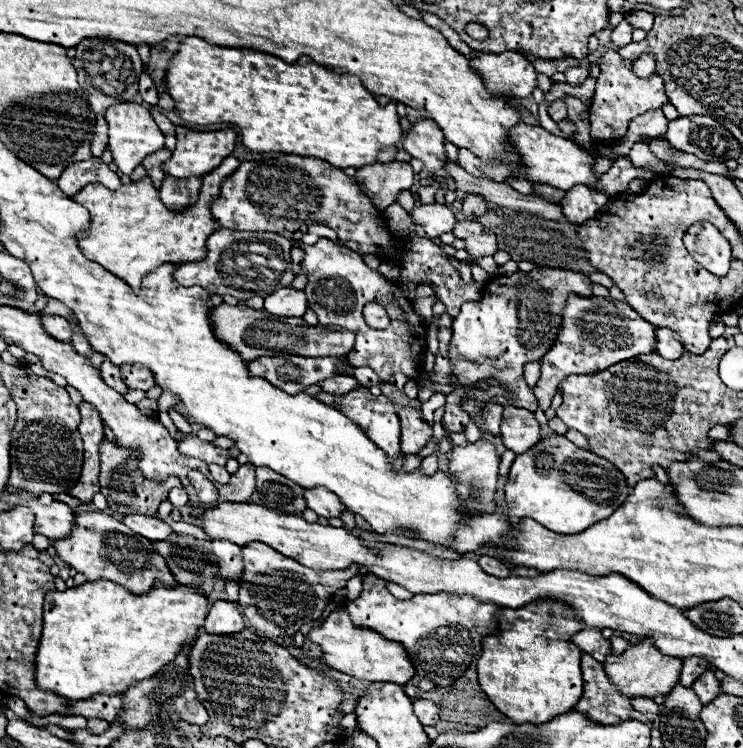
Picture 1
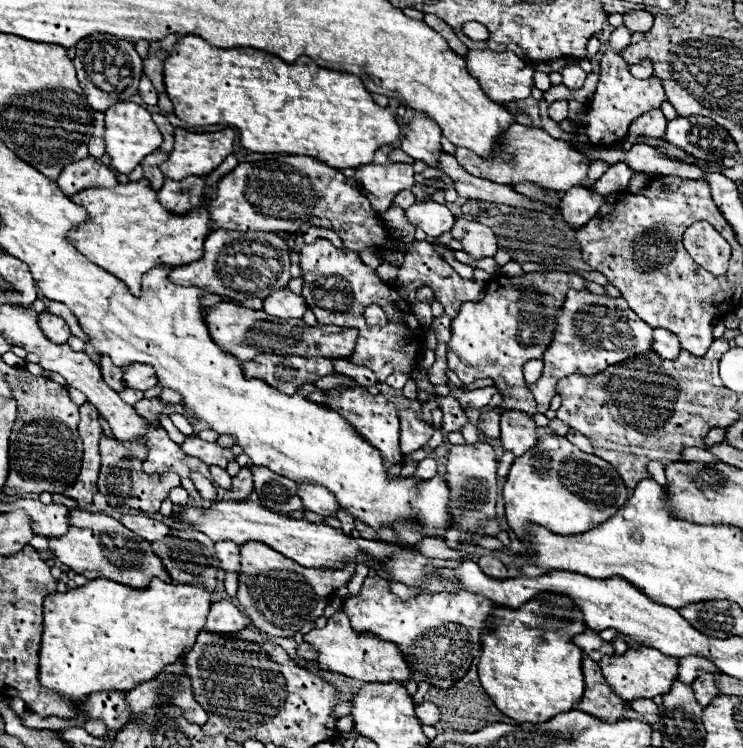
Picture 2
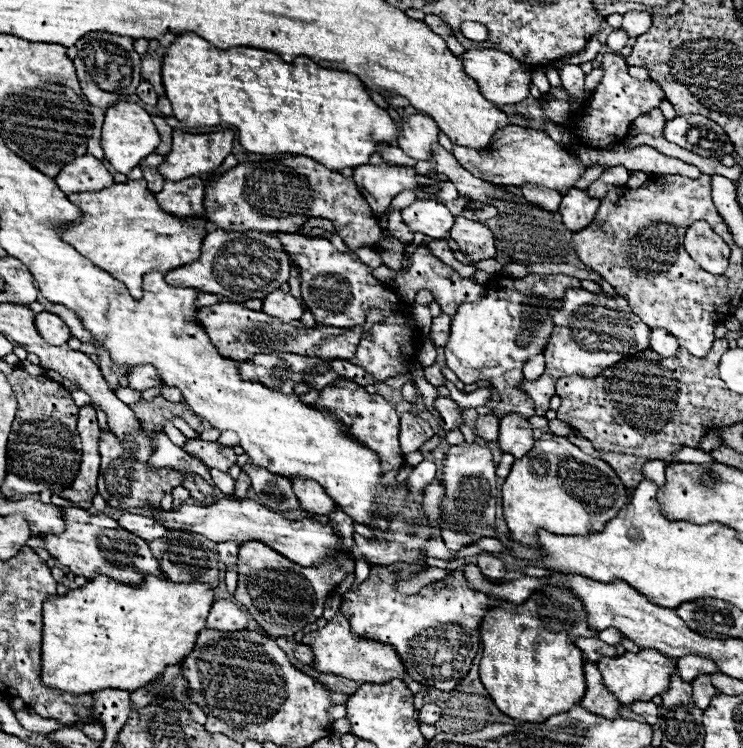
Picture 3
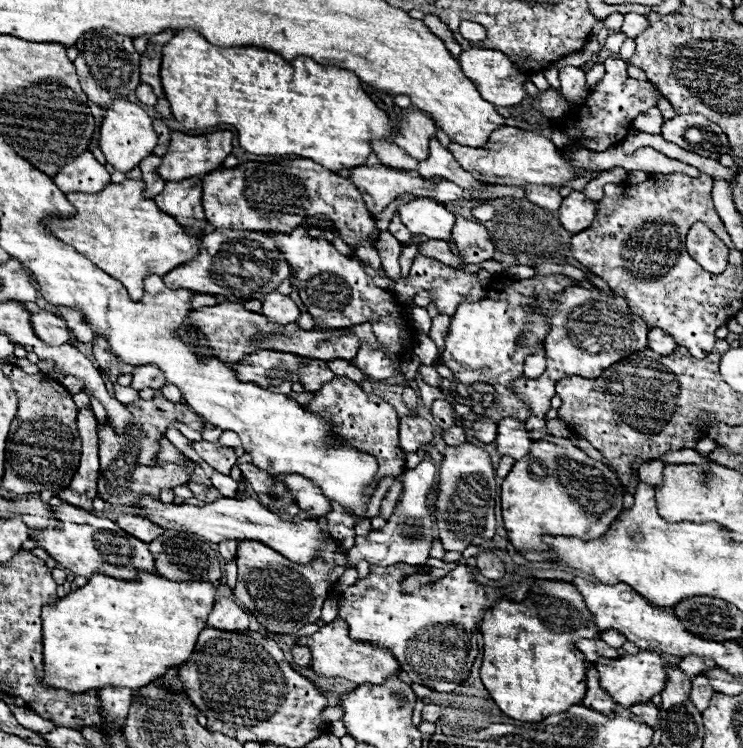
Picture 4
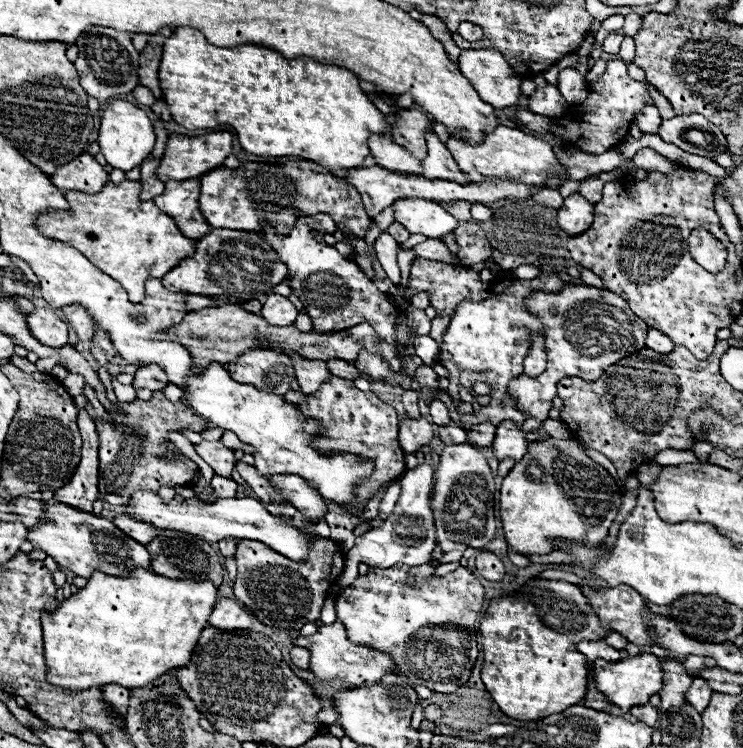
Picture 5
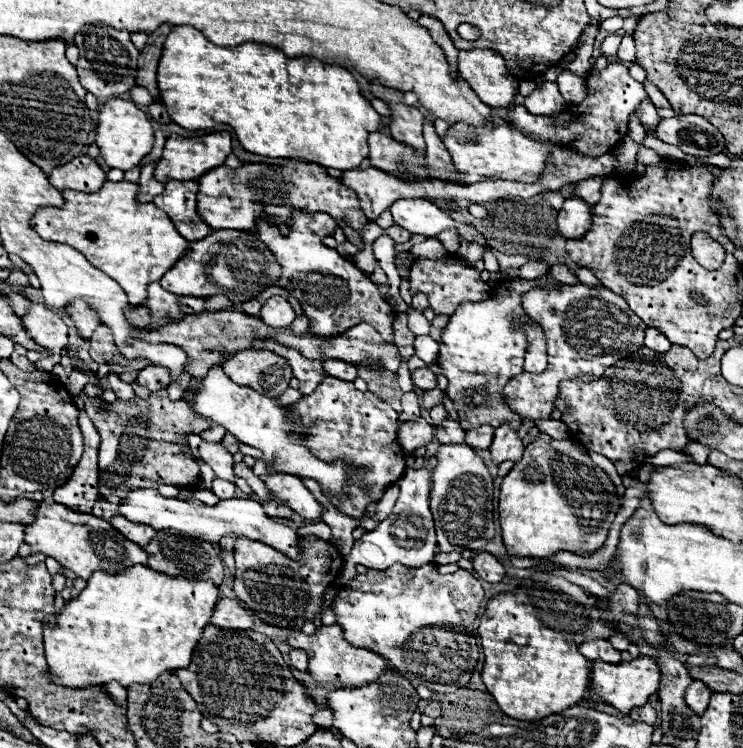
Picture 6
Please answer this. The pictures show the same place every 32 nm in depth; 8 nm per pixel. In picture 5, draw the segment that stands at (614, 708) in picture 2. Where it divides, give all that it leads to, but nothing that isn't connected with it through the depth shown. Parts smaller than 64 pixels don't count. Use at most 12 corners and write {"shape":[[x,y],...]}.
{"shape":[[590,672],[584,704],[594,710],[612,706],[598,690]]}

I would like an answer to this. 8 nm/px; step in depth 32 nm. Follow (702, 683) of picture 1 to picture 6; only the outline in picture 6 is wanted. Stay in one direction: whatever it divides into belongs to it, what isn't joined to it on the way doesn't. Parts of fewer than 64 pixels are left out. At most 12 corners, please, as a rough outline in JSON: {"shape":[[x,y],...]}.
{"shape":[[692,682],[684,702],[702,716],[710,690],[702,682]]}

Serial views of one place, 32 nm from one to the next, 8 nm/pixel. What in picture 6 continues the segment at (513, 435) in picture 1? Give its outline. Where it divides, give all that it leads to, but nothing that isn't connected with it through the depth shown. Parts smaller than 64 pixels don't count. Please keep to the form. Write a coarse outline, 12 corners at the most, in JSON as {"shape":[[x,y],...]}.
{"shape":[[510,424],[494,432],[490,460],[518,462],[524,442]]}

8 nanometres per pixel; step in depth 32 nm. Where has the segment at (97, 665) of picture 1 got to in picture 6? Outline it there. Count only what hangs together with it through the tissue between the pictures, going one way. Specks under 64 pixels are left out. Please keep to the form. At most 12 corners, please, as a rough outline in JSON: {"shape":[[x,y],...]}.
{"shape":[[96,572],[44,626],[52,680],[190,664],[212,580]]}

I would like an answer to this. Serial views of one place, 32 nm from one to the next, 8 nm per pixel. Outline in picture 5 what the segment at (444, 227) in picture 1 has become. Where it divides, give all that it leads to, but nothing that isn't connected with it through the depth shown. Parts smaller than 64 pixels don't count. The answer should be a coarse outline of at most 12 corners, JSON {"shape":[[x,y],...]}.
{"shape":[[402,198],[394,218],[410,234],[440,238],[458,220],[432,200]]}

